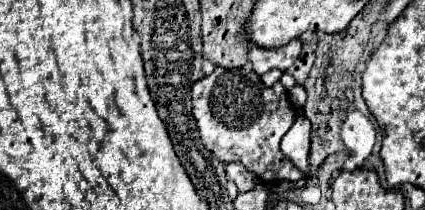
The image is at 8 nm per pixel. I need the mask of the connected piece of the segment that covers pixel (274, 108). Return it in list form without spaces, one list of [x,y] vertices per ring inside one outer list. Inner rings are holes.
[[[215,68],[213,74],[201,78],[193,88],[193,116],[197,120],[197,128],[201,134],[201,142],[207,150],[211,150],[221,162],[239,162],[247,170],[255,172],[265,184],[273,184],[279,180],[291,180],[297,182],[303,178],[303,172],[281,152],[279,142],[287,134],[287,130],[295,122],[295,106],[291,104],[289,92],[283,88],[281,82],[267,88],[261,78],[255,72],[243,72],[241,68]]]

